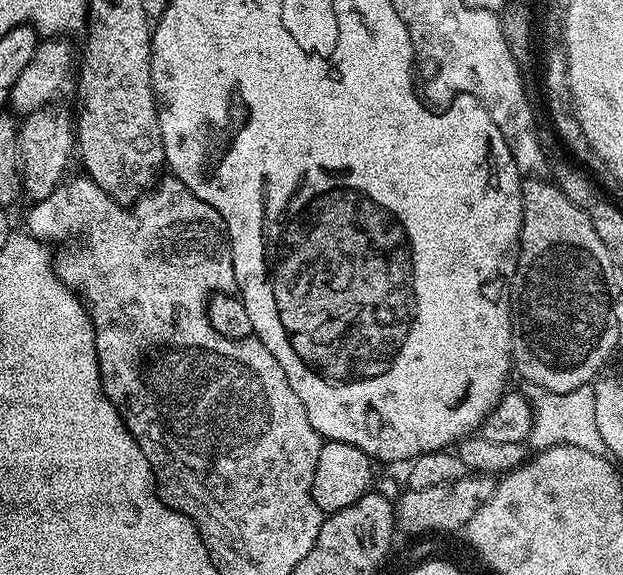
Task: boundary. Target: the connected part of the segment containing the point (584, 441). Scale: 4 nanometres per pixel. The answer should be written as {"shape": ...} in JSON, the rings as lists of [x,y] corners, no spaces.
{"shape":[[[525,382],[523,393],[525,399],[533,406],[533,427],[527,439],[528,445],[534,451],[549,449],[555,445],[574,445],[576,448],[583,448],[584,451],[604,455],[606,453],[603,444],[603,435],[599,432],[599,424],[595,424],[595,392],[593,386],[578,384],[572,388],[553,389],[537,386],[533,382]]]}

